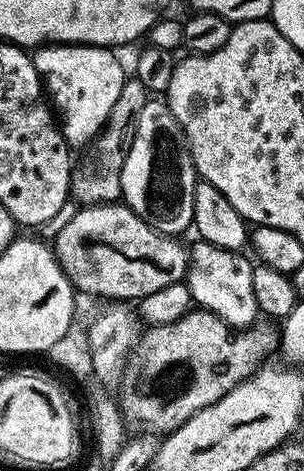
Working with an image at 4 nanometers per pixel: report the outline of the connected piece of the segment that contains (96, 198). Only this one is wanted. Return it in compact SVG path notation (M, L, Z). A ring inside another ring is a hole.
M135 76L127 77L124 88L120 88L120 96L116 104L112 104L112 112L108 112L108 120L102 131L83 149L82 158L75 161L70 173L71 199L80 206L109 205L121 197L121 174L128 148L134 138L136 120L140 116L140 108L148 100L148 91Z

